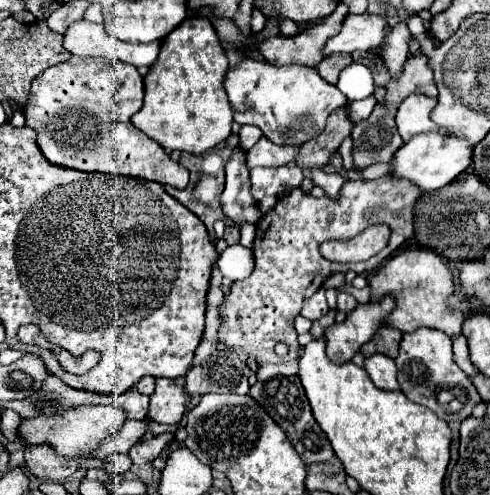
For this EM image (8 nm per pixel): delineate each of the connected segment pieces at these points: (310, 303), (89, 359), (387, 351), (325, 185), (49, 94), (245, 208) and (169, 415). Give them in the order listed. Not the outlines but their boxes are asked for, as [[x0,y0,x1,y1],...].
[[302,289,328,321],[48,345,100,375],[362,325,402,359],[308,167,344,197],[24,55,188,189],[220,147,262,225],[148,379,188,425]]

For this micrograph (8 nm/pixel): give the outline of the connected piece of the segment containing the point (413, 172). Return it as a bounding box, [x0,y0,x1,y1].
[390,133,472,193]

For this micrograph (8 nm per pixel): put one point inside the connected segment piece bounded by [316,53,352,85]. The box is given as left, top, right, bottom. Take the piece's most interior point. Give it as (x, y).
(329, 68)

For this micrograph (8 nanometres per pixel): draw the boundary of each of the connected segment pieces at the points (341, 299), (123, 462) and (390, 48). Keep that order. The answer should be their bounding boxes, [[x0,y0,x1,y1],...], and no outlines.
[[338,291,358,313],[104,453,132,475],[380,23,410,77]]

